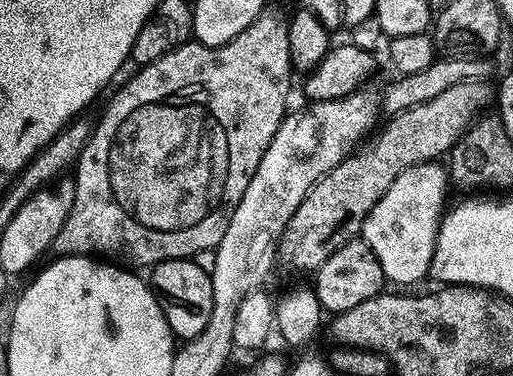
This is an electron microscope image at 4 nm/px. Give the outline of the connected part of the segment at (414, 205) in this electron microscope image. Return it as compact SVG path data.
M425 162L413 164L382 194L382 198L370 210L370 214L364 223L362 240L368 244L374 254L374 258L380 260L381 268L384 271L385 281L396 284L412 284L415 280L420 280L425 275L429 275L432 266L432 255L436 252L436 235L440 229L442 213L445 211L444 204L444 180L446 184L446 168L440 162Z

